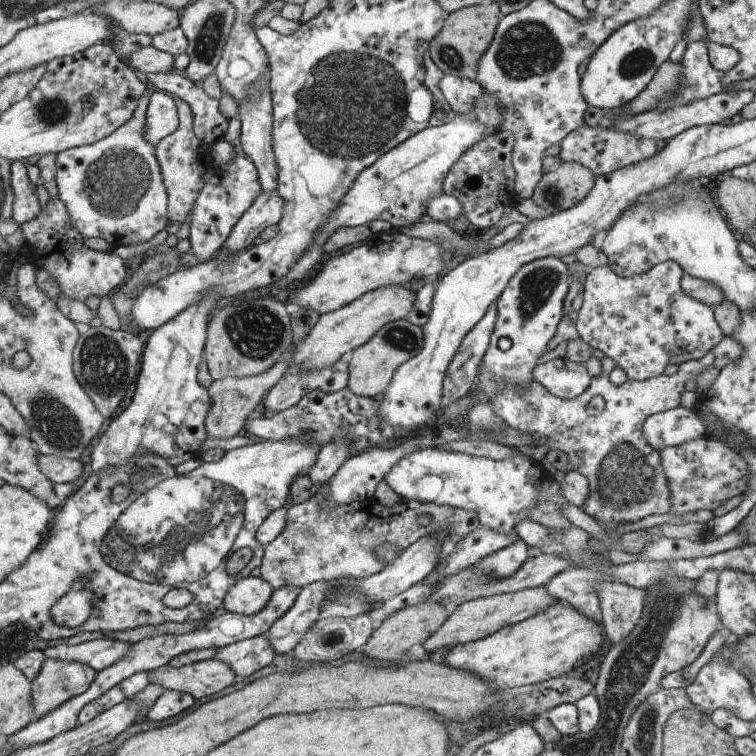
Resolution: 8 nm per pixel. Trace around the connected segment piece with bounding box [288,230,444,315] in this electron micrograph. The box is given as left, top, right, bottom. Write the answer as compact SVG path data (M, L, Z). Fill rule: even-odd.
M394 230L372 233L364 244L356 245L350 252L326 260L318 276L308 280L304 288L294 288L294 292L288 294L288 303L294 310L312 308L321 315L345 307L367 292L382 286L400 284L410 287L414 280L436 283L442 268L444 258L440 244L434 244L432 240L410 237L399 231L396 233Z

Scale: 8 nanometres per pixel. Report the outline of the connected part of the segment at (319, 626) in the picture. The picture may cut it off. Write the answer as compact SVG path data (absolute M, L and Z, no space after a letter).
M368 613L355 617L320 618L308 632L304 633L298 646L294 648L292 656L294 659L303 660L306 665L310 662L332 662L354 650L362 650L373 632L372 620Z

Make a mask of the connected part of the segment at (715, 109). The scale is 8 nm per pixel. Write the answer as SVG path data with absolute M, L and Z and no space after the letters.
M749 90L722 92L716 96L710 96L704 100L694 100L690 104L681 104L674 106L670 110L645 111L639 115L634 115L628 120L620 120L618 124L614 124L614 130L620 130L624 134L630 134L634 138L648 138L648 140L656 140L657 143L665 143L677 134L684 132L688 128L698 125L714 124L714 123L729 123L738 119L741 110L752 101L755 94Z

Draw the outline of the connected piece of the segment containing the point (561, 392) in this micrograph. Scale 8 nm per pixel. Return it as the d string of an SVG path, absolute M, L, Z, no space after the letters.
M562 357L540 364L533 375L534 381L561 399L578 398L590 387L593 380L584 363Z

